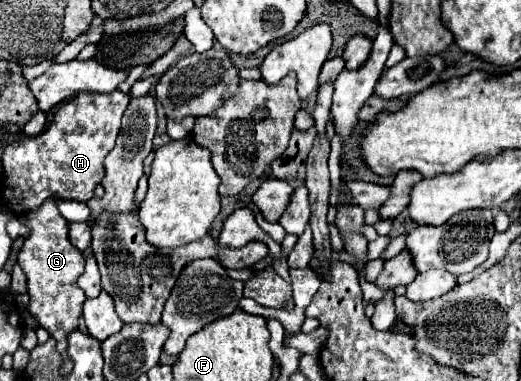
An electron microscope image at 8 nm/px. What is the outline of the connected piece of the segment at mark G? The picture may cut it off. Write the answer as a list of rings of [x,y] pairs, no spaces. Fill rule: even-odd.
[[[49,198],[37,210],[19,216],[19,222],[31,232],[19,250],[19,266],[27,276],[27,292],[31,296],[27,312],[49,330],[57,344],[63,346],[61,352],[65,354],[65,338],[79,328],[81,306],[85,302],[85,294],[77,286],[77,276],[81,276],[85,268],[85,258],[69,242],[69,222],[61,216],[57,204],[59,198]]]

